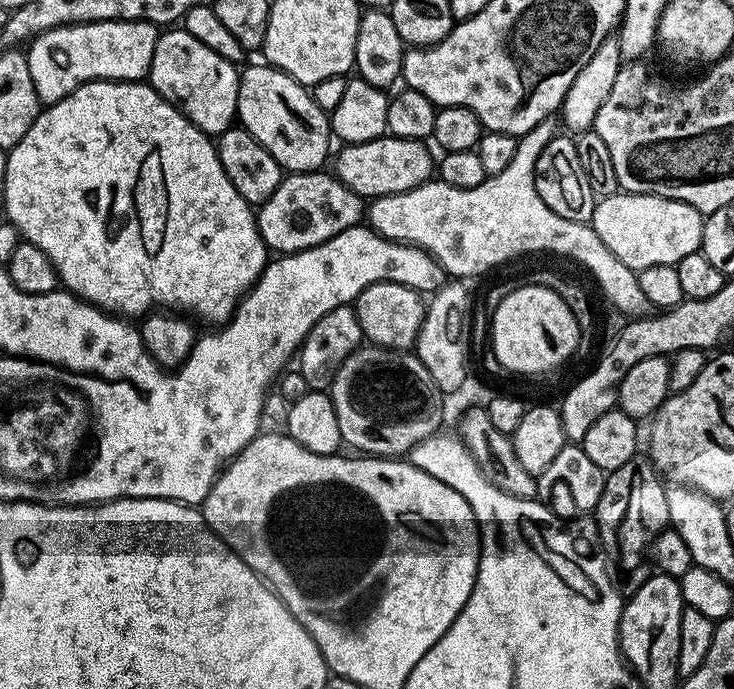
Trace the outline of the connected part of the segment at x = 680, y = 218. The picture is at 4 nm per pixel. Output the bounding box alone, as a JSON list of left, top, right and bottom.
[590,190,704,274]

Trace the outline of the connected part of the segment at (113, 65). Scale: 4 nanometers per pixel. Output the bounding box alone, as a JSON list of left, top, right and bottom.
[26,20,157,105]

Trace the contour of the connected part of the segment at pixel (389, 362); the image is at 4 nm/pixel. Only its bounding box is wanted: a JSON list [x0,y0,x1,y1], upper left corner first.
[330,346,445,458]

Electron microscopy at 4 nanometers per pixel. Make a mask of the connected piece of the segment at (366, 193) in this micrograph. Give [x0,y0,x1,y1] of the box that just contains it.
[334,134,434,198]

